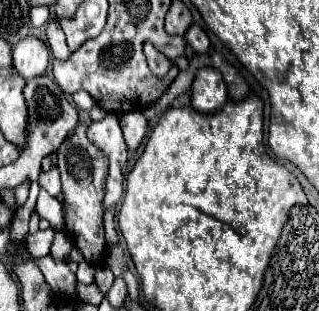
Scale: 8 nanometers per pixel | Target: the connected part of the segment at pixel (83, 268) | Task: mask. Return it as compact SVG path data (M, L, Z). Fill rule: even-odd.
M82 261L79 263L78 269L76 271L77 280L81 281L84 284L94 283L95 271L96 267L92 263Z

